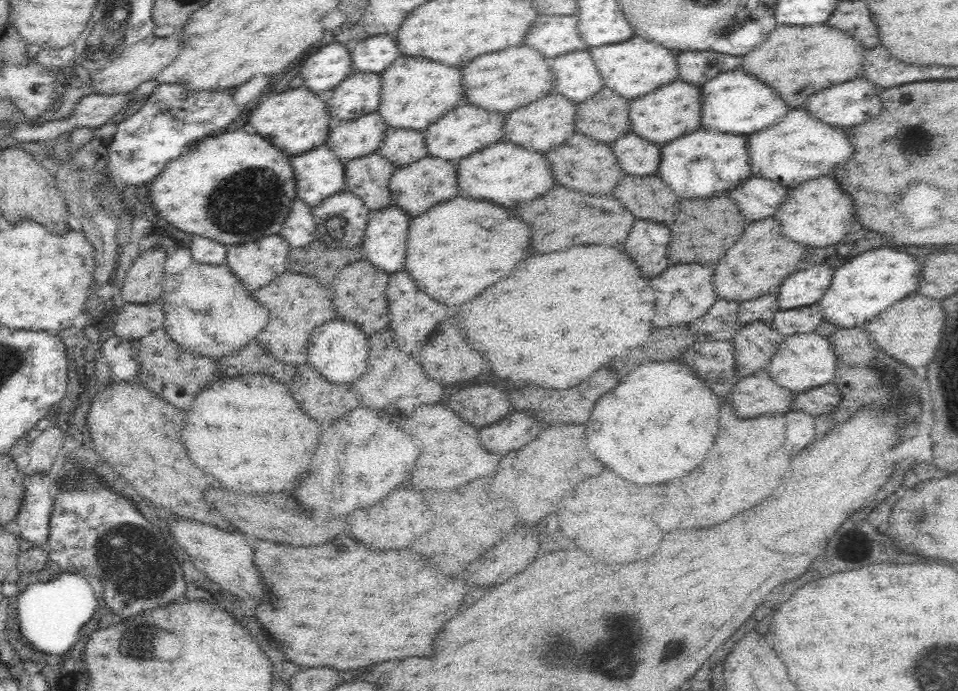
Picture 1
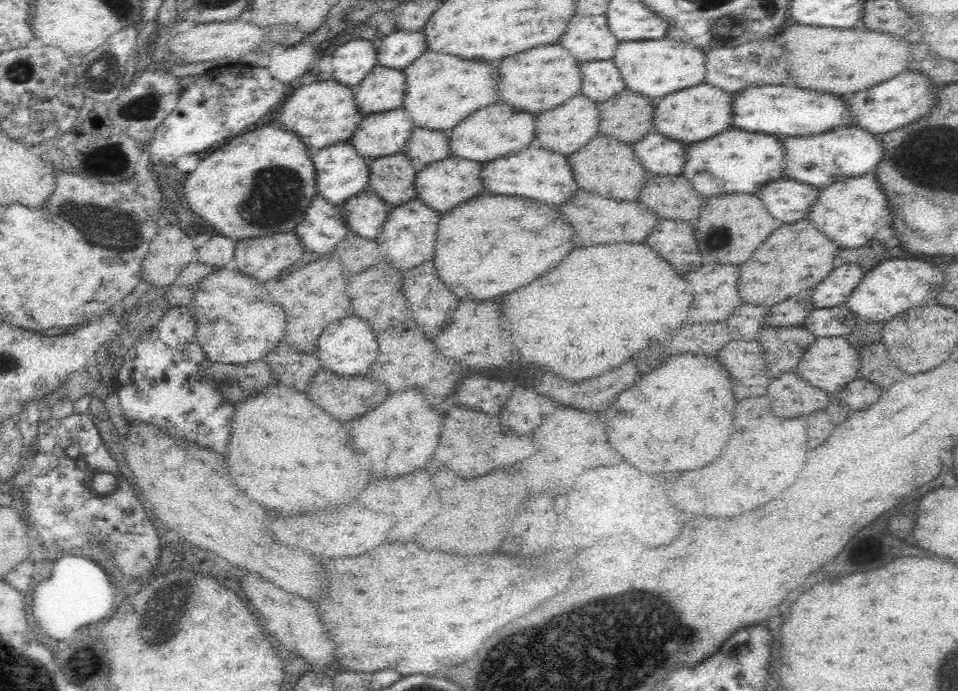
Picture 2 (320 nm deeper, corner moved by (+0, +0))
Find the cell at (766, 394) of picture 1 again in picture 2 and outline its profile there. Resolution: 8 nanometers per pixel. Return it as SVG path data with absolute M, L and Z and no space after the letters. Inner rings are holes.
M782 374L770 384L766 396L772 402L772 412L784 418L824 410L832 401L829 393L804 382L798 374Z

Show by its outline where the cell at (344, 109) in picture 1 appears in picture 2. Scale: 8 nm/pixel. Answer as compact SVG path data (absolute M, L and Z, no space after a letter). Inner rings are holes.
M376 65L360 84L357 84L356 104L360 112L386 112L402 106L406 86L406 76L398 69Z

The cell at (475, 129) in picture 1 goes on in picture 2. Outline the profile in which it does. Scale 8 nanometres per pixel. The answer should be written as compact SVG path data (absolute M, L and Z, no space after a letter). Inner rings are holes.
M494 104L484 110L474 112L466 120L462 120L450 136L450 150L454 156L476 160L476 162L488 162L498 156L508 156L510 152L520 152L522 148L530 146L534 140L534 128L536 118L530 112L516 112L508 104Z

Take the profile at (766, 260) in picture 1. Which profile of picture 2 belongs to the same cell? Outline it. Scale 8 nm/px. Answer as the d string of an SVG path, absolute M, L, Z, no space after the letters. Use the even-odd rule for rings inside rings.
M808 220L782 226L774 230L772 236L754 252L754 256L742 264L738 294L742 300L750 300L750 304L774 306L800 290L812 290L824 276L832 272L836 256L838 244L822 236L822 232L810 226Z

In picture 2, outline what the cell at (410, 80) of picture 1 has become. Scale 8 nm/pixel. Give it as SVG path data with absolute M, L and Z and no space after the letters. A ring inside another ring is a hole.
M426 52L404 72L406 72L404 110L406 116L412 118L416 128L430 130L454 128L458 122L462 122L478 108L490 106L498 100L494 88L496 66L488 62L470 62L450 54Z

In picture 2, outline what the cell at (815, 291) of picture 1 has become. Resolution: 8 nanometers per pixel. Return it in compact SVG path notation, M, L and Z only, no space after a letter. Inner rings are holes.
M846 264L836 268L812 290L814 308L832 308L846 302L862 278L864 272L856 264Z

